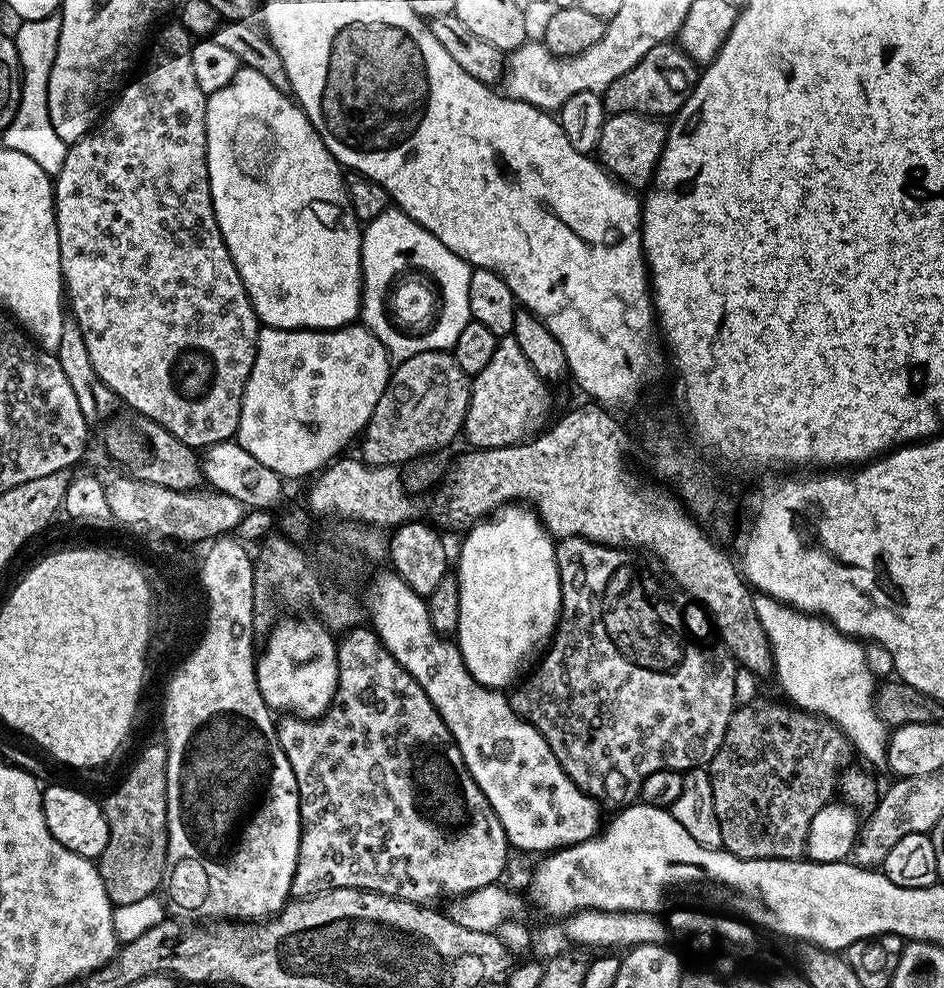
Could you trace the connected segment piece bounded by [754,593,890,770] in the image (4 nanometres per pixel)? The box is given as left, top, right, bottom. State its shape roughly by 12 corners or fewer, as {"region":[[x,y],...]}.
{"region":[[754,594],[774,676],[873,769],[889,729],[864,644]]}

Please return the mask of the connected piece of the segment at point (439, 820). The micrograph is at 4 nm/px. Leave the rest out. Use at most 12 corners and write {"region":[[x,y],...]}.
{"region":[[341,635],[276,741],[292,896],[428,906],[510,845],[423,686]]}

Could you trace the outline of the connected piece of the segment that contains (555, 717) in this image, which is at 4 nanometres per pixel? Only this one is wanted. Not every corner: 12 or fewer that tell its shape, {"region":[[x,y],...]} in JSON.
{"region":[[556,544],[512,708],[619,810],[738,704],[708,613],[635,551]]}

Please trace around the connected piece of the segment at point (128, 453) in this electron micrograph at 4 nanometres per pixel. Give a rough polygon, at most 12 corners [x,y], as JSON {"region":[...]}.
{"region":[[139,414],[103,425],[136,480],[199,489],[197,453]]}

